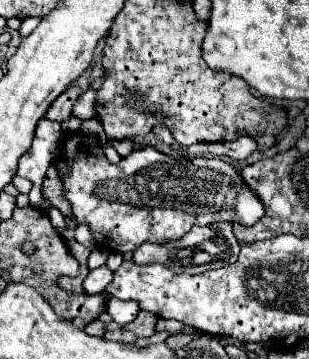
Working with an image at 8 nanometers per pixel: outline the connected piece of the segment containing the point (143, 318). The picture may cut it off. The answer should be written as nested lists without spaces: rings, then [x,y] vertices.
[[[141,311],[135,321],[125,325],[125,329],[133,331],[137,337],[151,337],[155,333],[155,325],[157,325],[157,317],[147,311]]]

